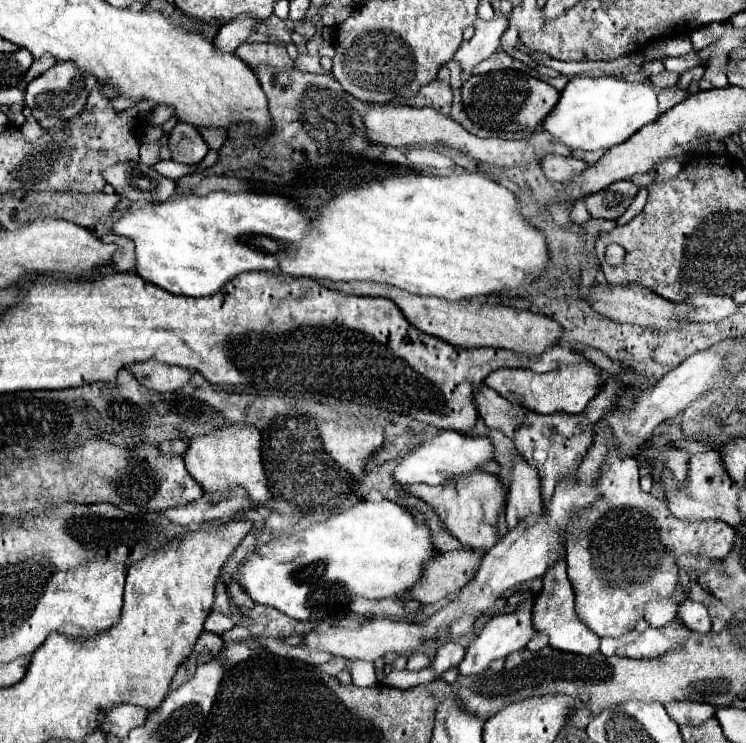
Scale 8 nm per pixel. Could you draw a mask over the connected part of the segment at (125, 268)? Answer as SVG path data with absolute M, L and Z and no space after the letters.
M105 234L101 238L101 242L113 242L117 244L117 250L111 258L111 266L117 270L117 272L131 272L135 268L135 252L133 252L133 244L129 238L123 238L123 236L115 236L115 234Z

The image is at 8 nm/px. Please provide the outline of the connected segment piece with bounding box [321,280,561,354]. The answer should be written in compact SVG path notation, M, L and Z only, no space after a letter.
M321 282L327 288L339 290L343 294L351 296L383 296L393 300L403 316L411 322L411 326L423 330L423 334L441 338L453 346L461 348L479 348L479 346L493 346L493 348L505 348L513 352L525 352L525 354L541 354L549 346L557 344L561 336L561 326L543 314L519 310L513 306L493 306L493 304L479 304L473 300L459 300L449 302L441 298L429 298L429 296L415 296L407 294L401 288L379 284L379 282Z

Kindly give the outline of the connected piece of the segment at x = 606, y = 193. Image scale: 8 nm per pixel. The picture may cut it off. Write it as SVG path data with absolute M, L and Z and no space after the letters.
M619 180L615 186L609 186L597 194L585 198L585 206L593 218L617 220L633 202L639 188L629 180Z

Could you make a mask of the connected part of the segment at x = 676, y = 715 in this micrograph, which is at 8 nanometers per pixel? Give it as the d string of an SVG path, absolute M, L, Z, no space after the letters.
M691 700L667 702L665 710L679 726L703 724L707 718L711 718L715 714L715 708L711 704L703 704L703 702L699 704L699 702L691 702Z

